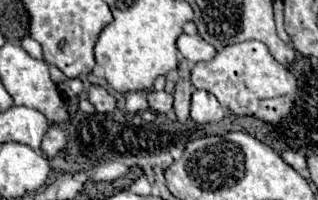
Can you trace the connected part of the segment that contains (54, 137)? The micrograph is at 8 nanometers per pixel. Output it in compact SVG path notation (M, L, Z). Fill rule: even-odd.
M50 126L42 140L42 154L46 158L54 158L66 146L66 132L58 126Z

